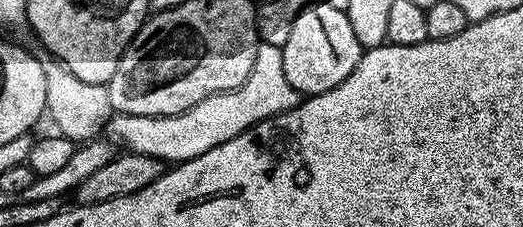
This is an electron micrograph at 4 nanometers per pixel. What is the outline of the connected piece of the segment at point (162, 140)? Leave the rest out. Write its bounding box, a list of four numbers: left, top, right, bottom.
[107,43,302,165]

